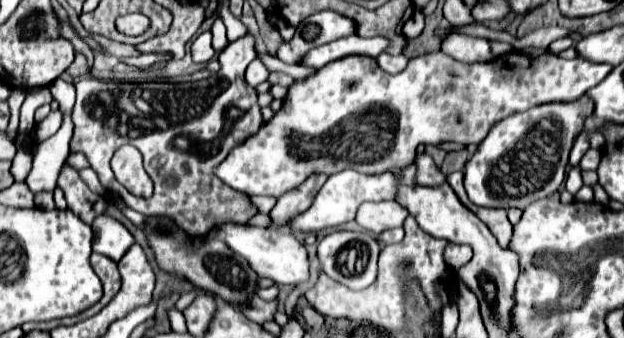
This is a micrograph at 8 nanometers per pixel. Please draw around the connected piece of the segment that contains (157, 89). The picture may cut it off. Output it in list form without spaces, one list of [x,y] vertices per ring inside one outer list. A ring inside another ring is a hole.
[[[247,32],[243,38],[231,42],[221,54],[219,64],[221,70],[215,76],[209,76],[207,80],[199,82],[183,82],[183,84],[163,84],[163,82],[101,82],[97,78],[83,78],[77,84],[77,102],[71,112],[75,130],[71,138],[71,152],[83,152],[91,164],[91,168],[99,174],[99,180],[105,188],[121,194],[129,208],[145,214],[145,216],[167,216],[177,228],[181,228],[189,236],[203,234],[203,222],[213,228],[225,222],[233,224],[245,224],[257,210],[251,206],[249,196],[235,192],[233,188],[225,186],[215,174],[213,168],[225,160],[225,156],[235,148],[235,144],[241,144],[247,136],[257,132],[263,124],[257,94],[255,90],[245,82],[245,68],[251,60],[257,58],[255,52],[255,36]],[[133,144],[143,154],[145,172],[155,184],[153,198],[137,198],[131,192],[127,192],[125,186],[121,186],[109,166],[109,160],[113,152],[123,146]]]

